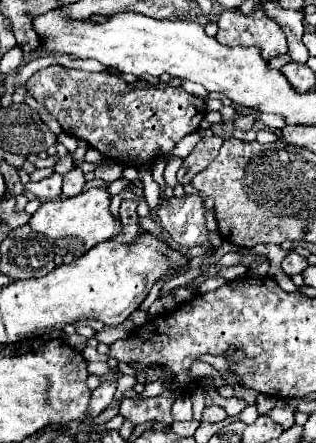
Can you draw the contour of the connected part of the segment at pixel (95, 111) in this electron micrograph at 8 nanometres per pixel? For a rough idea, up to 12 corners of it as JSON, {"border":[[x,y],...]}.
{"border":[[51,65],[27,91],[123,167],[197,131],[183,87]]}

